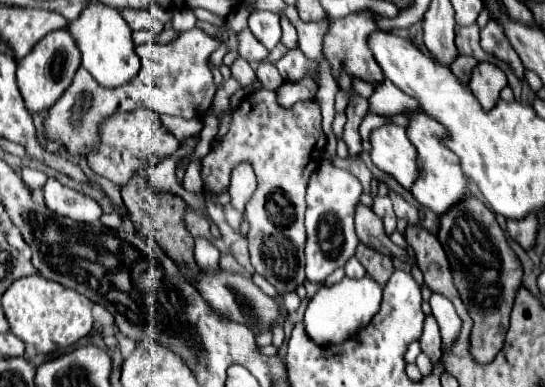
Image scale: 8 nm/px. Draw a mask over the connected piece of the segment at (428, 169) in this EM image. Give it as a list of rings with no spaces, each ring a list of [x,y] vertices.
[[[422,111],[410,115],[410,127],[406,133],[418,151],[418,169],[420,169],[420,177],[414,183],[412,195],[422,207],[428,207],[438,217],[442,217],[444,213],[448,213],[450,207],[458,205],[458,201],[468,195],[468,179],[460,169],[458,155],[442,143],[442,137],[446,137],[442,125],[438,125],[438,121],[434,121],[432,117],[426,117]]]

